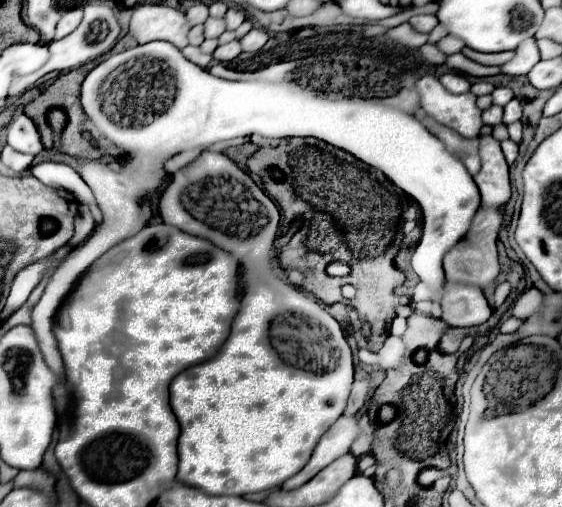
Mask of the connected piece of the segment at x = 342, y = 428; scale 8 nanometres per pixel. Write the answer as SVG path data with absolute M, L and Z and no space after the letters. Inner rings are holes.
M342 415L318 441L318 445L314 447L314 453L310 457L310 461L306 463L306 467L302 471L298 471L294 477L286 479L282 483L282 489L292 491L298 489L300 485L308 483L318 471L322 471L326 465L330 465L332 461L336 461L338 457L346 455L350 451L350 445L354 441L354 437L358 435L358 419L356 417L346 417Z

